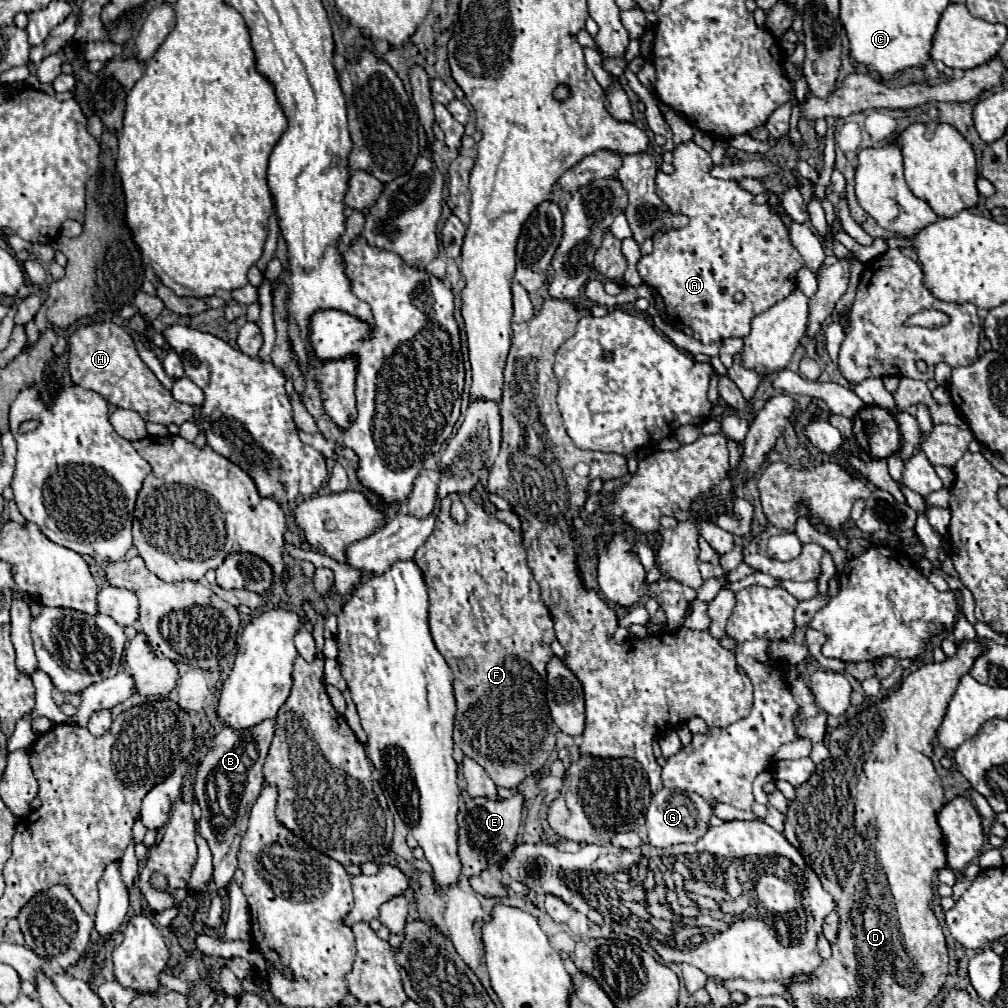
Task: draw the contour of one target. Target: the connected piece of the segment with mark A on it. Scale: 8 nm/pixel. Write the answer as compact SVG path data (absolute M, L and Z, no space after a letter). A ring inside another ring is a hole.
M694 141L682 143L674 149L672 165L672 175L656 177L656 195L672 211L688 215L690 223L672 233L658 233L652 255L638 261L638 273L662 295L674 329L704 345L724 337L746 337L752 317L796 289L796 273L806 263L768 205L756 205L754 195L740 189L736 181L710 175L714 163L708 151ZM736 291L744 293L742 303L734 301Z

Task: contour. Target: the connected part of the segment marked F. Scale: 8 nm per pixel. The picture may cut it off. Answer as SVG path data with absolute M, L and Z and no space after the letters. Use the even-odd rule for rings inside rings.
M450 493L440 501L434 531L416 551L414 563L420 567L430 595L430 631L434 645L454 673L454 695L458 703L454 743L464 755L484 767L498 787L512 789L536 773L556 747L554 723L544 695L546 663L554 655L550 649L550 643L556 639L554 621L540 597L532 571L528 573L522 535L488 515L472 497ZM454 501L466 505L468 519L464 523L456 523L450 515Z

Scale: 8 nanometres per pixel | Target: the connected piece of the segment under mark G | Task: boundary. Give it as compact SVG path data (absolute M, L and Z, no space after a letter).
M662 789L652 797L646 813L648 839L652 847L672 847L678 843L696 843L710 827L712 807L696 793L684 793L674 789Z

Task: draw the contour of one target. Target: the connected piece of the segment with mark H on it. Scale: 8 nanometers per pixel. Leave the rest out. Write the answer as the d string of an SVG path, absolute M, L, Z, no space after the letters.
M112 321L80 327L70 337L70 375L76 385L102 395L114 407L136 411L144 421L160 425L182 425L194 415L190 405L176 401L172 393L162 387L156 375L140 359L130 333Z

